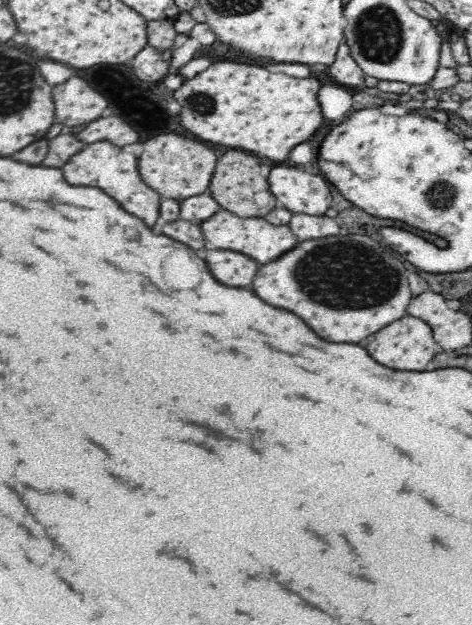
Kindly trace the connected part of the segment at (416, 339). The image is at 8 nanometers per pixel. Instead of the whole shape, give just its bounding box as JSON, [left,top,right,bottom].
[363,316,441,372]

